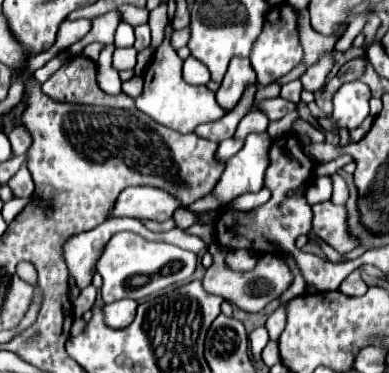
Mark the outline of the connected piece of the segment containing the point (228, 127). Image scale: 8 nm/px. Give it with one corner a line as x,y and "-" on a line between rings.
248,85
246,87
246,93
240,99
240,103
230,113
226,113
222,119
218,119
214,123
208,123
208,125
198,127
196,129
196,135
206,137
210,141
218,141
218,143
224,141
226,137
232,137
236,133
236,127
242,121
242,117
250,111
250,103
254,99
254,93
256,93
256,87
254,85

